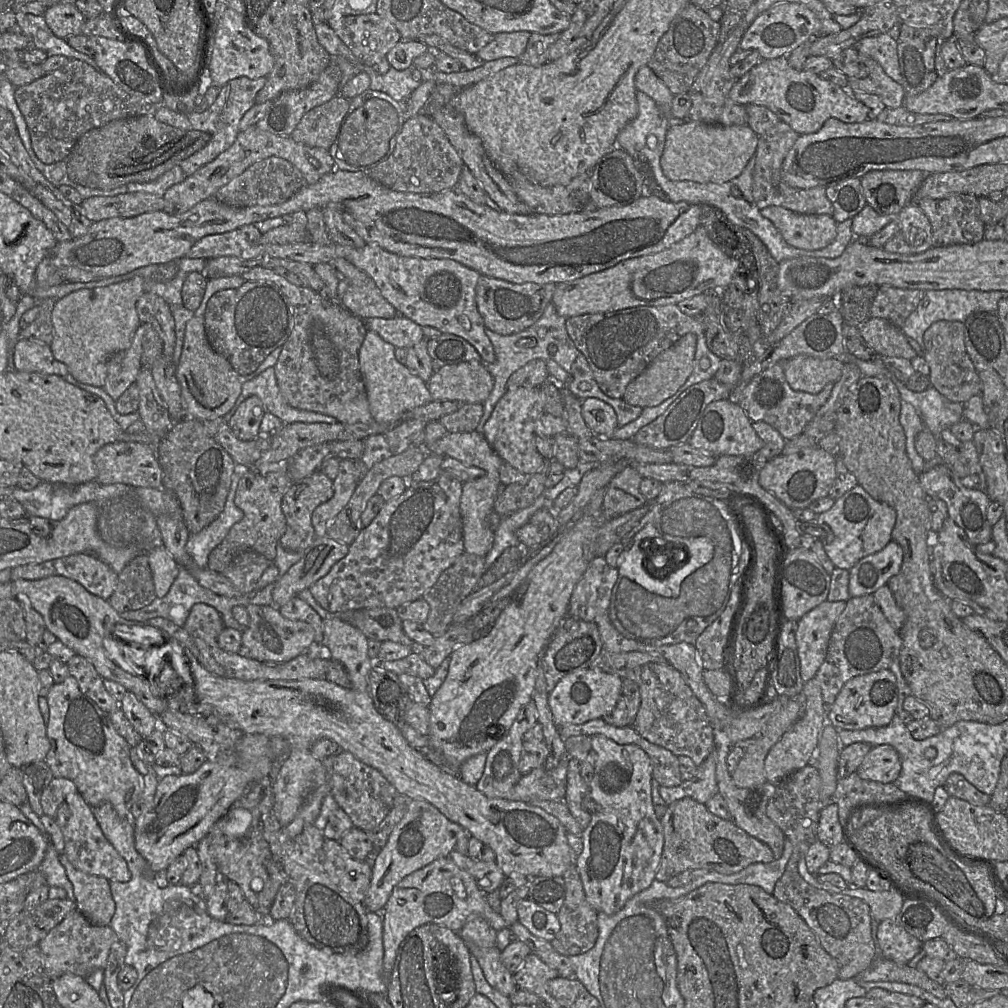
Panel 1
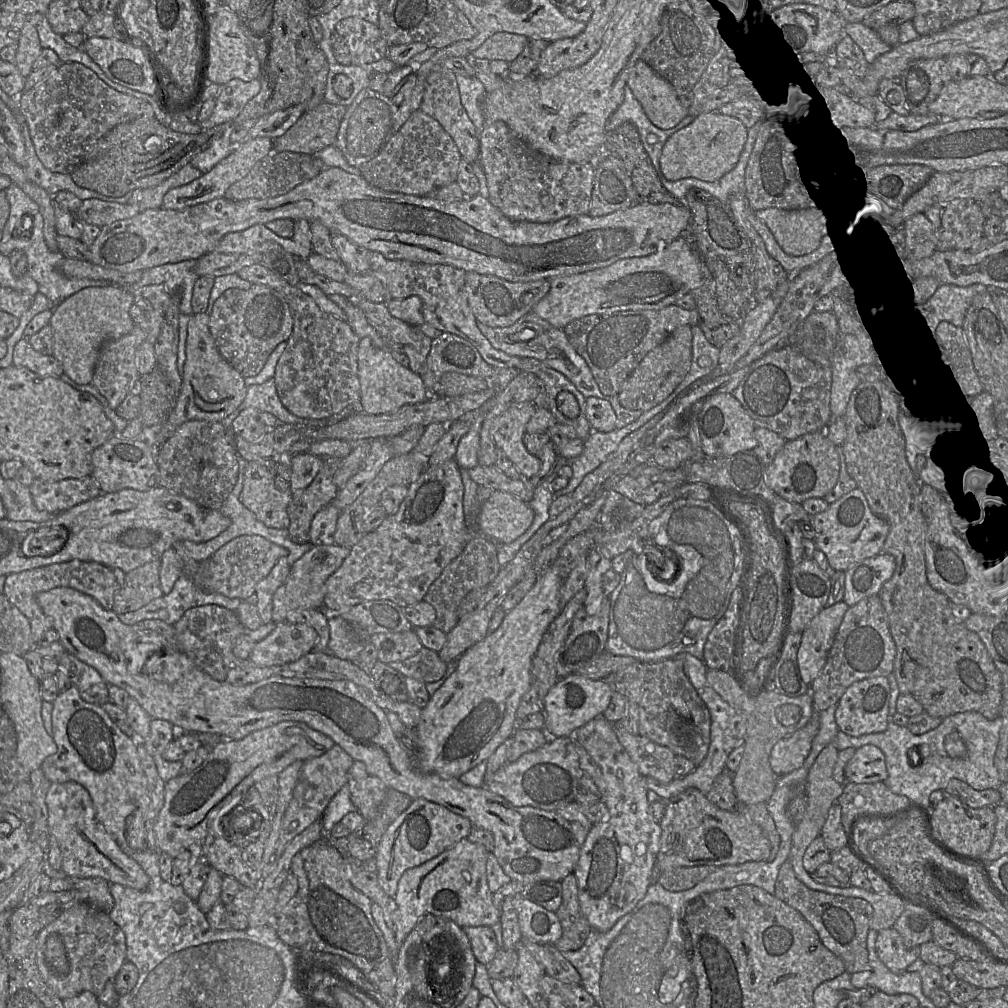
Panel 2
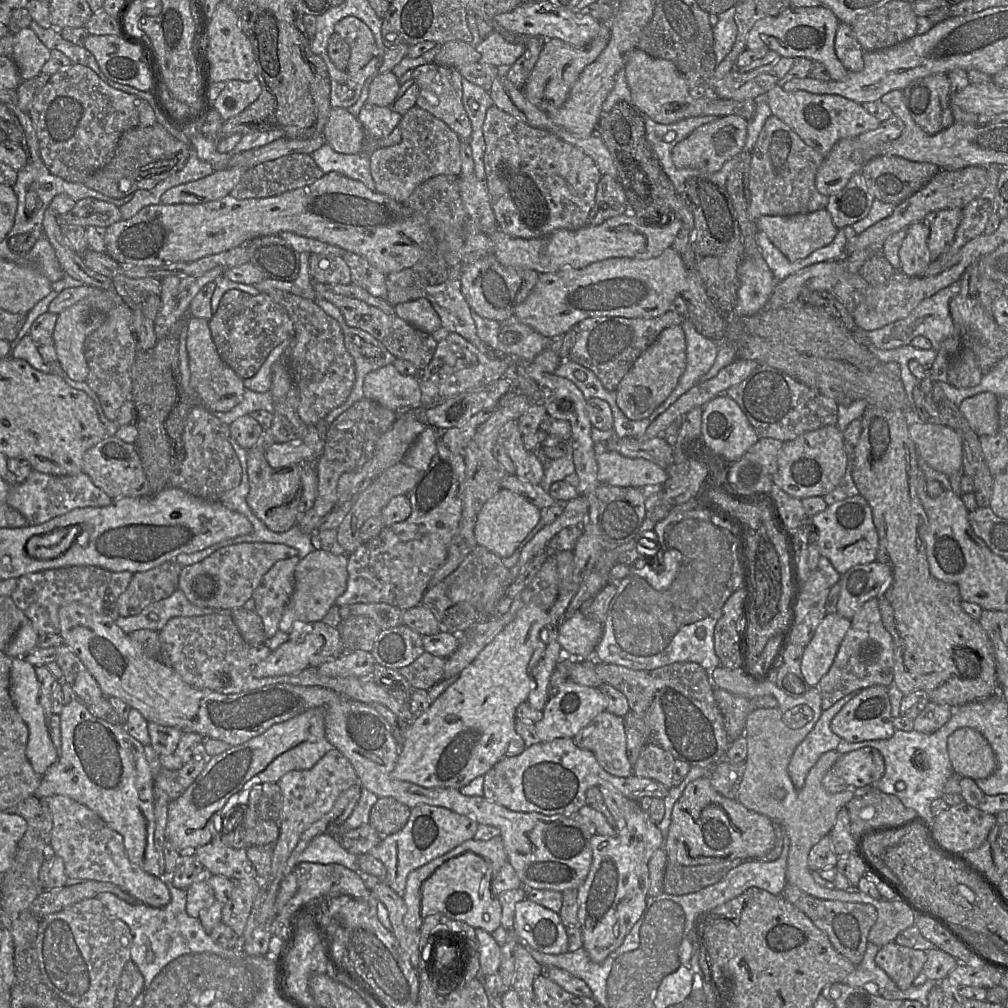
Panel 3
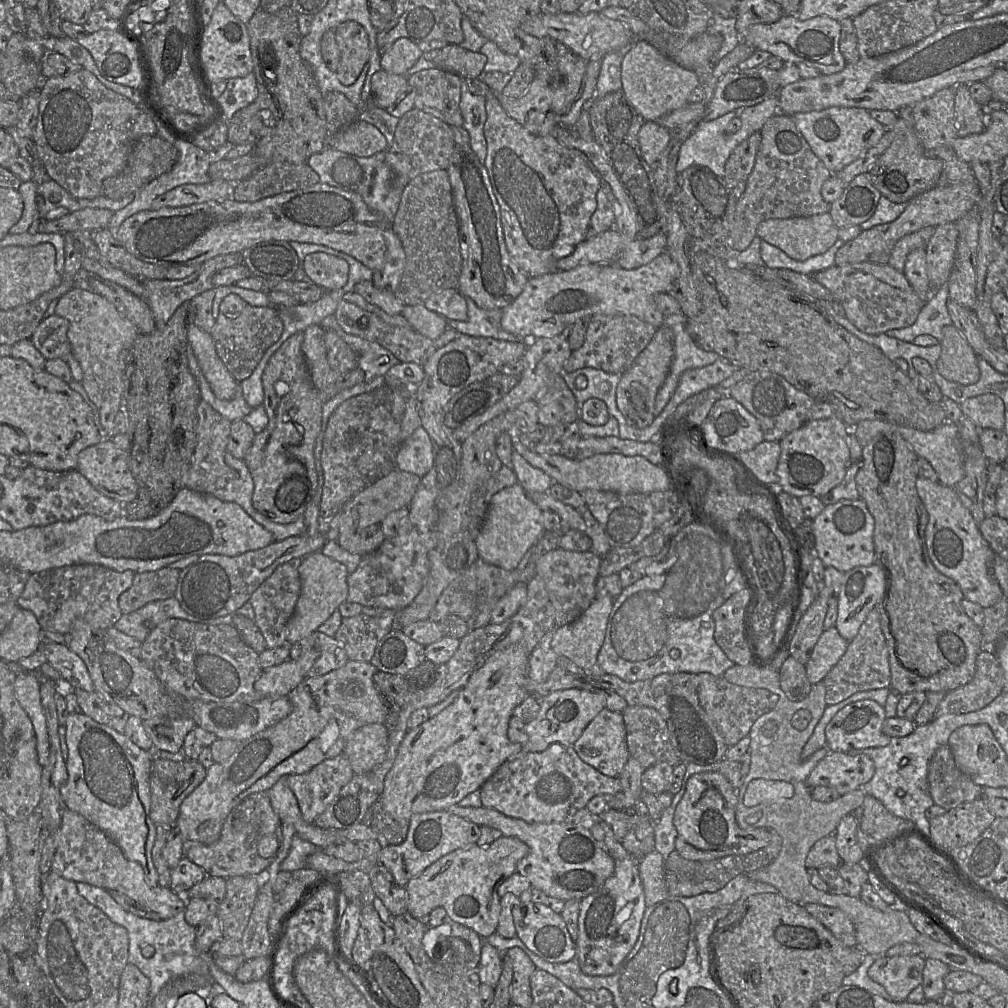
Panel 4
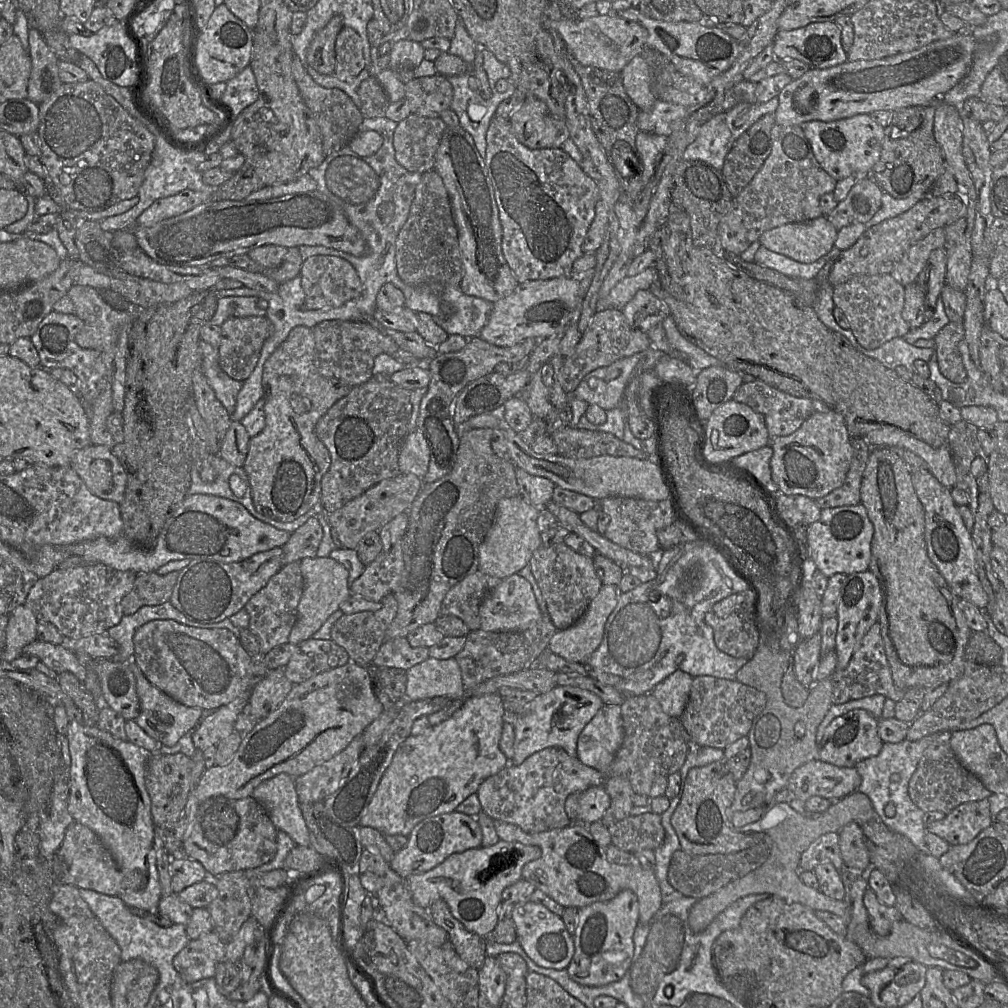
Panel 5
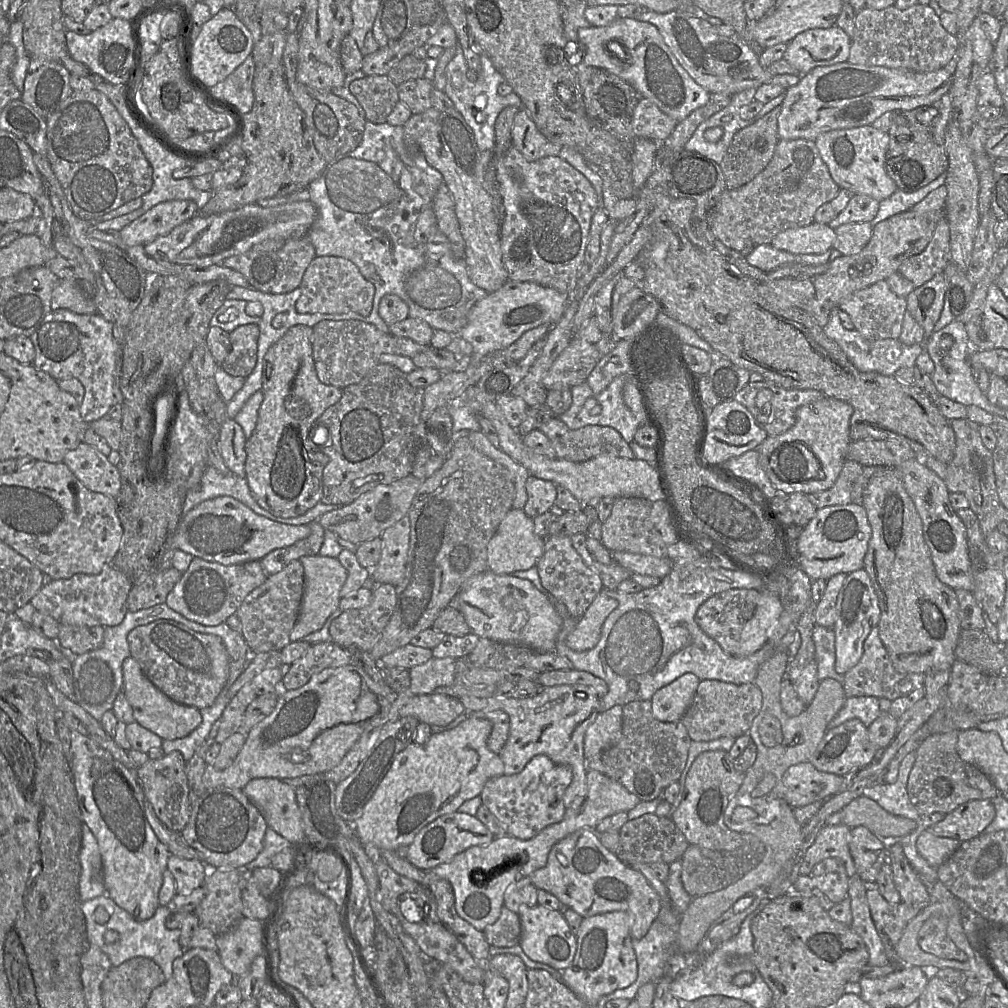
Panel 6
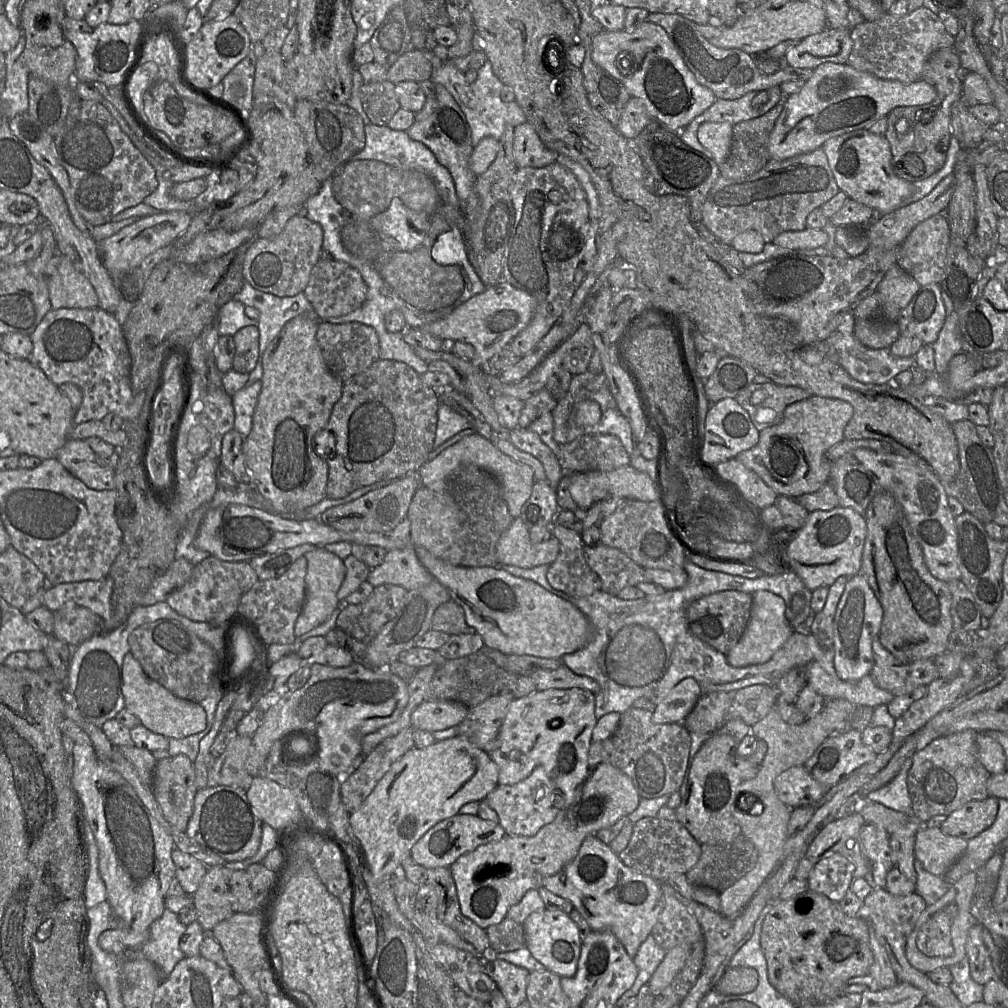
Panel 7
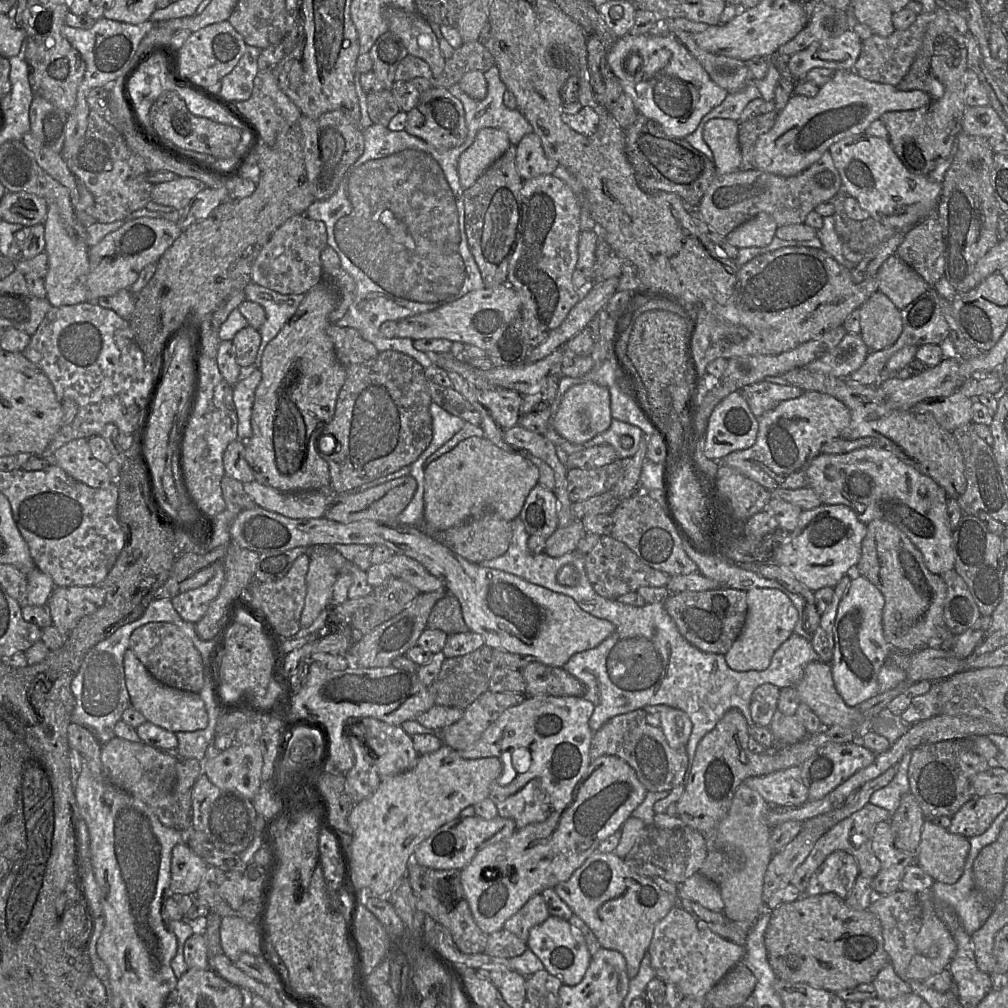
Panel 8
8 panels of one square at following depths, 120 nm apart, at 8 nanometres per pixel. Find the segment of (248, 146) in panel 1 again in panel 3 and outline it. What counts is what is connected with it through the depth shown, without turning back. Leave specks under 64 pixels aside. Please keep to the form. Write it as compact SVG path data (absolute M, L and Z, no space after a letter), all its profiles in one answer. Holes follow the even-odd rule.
M244 167L224 168L212 174L168 189L161 196L161 203L201 204L221 199L230 194L247 171Z

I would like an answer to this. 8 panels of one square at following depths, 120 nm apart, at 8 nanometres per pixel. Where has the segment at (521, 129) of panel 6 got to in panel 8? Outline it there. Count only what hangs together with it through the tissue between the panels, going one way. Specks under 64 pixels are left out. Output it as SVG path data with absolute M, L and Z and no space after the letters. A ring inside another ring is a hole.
M534 132L524 135L516 145L516 168L523 180L552 174L558 165L546 156L541 139Z

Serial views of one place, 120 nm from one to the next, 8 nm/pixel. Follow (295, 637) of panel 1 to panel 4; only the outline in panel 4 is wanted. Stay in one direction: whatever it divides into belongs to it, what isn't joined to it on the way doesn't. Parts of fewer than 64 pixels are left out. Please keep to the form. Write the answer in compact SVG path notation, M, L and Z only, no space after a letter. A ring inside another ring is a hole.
M311 648L297 660L288 659L262 670L254 683L254 689L261 697L288 696L306 678L319 653L318 648Z

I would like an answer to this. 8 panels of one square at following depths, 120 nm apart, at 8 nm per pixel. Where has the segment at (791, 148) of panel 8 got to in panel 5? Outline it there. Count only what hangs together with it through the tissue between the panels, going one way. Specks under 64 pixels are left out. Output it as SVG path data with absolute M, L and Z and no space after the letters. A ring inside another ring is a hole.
M966 29L954 33L950 38L932 42L924 47L877 60L847 61L826 68L810 69L802 77L792 80L778 95L779 105L775 112L776 123L780 125L802 125L819 120L830 122L850 118L858 114L876 111L895 112L902 108L922 106L941 100L941 97L958 84L969 72L976 40Z

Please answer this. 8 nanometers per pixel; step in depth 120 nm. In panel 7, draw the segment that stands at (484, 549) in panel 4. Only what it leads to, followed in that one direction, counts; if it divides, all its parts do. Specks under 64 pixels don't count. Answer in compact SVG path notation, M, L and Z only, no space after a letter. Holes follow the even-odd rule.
M519 516L513 519L501 535L496 546L496 557L498 564L533 568L553 563L559 550L559 541L555 537L541 543L532 543L529 529Z

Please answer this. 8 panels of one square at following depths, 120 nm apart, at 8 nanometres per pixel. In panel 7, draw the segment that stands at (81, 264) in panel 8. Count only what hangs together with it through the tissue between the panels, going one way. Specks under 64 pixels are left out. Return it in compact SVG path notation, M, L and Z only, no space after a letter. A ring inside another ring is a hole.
M61 254L56 274L47 278L52 309L99 307L92 284L68 257Z

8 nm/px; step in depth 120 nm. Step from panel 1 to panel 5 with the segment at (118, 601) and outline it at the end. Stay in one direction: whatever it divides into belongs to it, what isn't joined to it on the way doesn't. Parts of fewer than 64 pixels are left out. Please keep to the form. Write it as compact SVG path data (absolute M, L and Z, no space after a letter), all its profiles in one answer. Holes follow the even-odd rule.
M156 572L137 574L131 591L121 602L124 615L132 615L143 606L155 606L169 601L179 572L165 575Z

